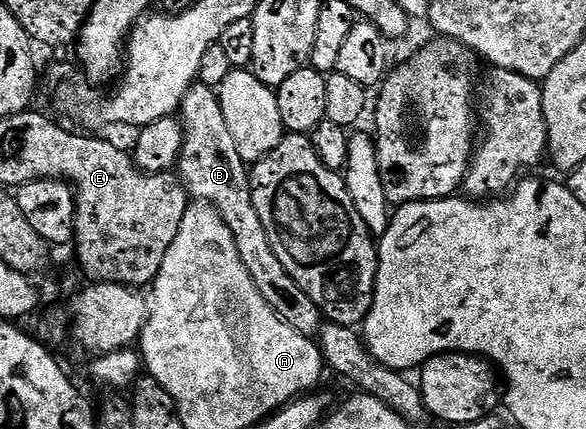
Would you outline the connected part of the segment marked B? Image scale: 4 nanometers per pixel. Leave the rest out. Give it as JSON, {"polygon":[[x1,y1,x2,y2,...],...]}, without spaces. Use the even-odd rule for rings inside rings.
{"polygon":[[200,83,192,85,181,104,179,120,185,129,179,176,190,198,214,205,220,211,223,223,235,239,235,247,239,247,243,267,251,271,251,279,255,279,255,287,259,287,259,295,263,295,263,299,267,299,272,309,288,325,295,327,295,331,304,337,316,338,323,324,321,308,303,287,299,287,299,283,295,283,295,279,287,275,287,267,279,263,279,255,275,255,271,247,263,219,259,219,259,211,253,206,250,170,239,151,235,151,235,139,231,139,231,130,227,127,227,119,223,119,223,107,216,92]]}

